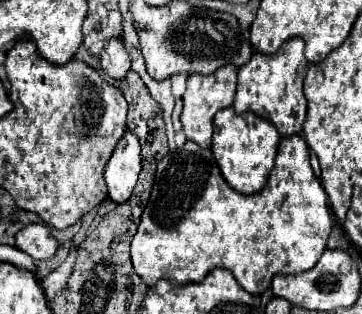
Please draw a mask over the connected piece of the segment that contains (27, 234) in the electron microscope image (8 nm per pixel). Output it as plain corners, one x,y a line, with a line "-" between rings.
30,224
16,234
16,248
30,254
34,260
52,258
60,242
50,234
50,228
44,224

